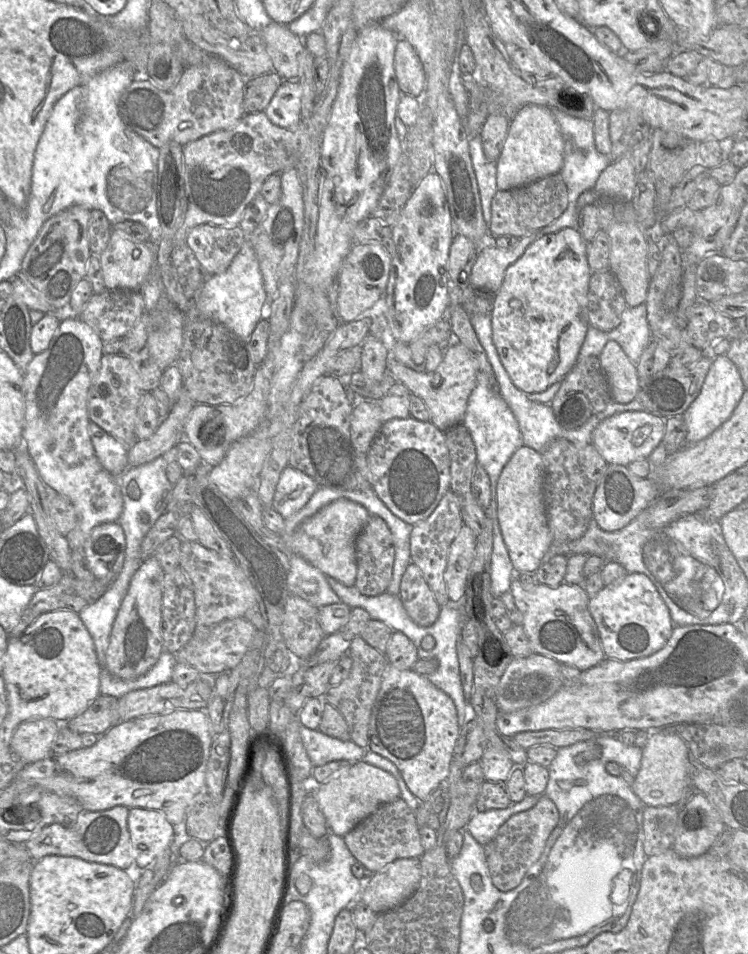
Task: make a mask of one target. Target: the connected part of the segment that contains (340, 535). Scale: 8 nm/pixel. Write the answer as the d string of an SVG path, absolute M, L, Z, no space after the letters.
M338 499L301 523L293 534L283 538L283 543L291 554L301 556L326 576L333 577L345 586L355 586L355 540L369 517L370 514L362 505L348 499Z

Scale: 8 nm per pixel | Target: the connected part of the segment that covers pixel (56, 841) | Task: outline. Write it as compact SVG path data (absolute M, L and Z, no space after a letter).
M115 806L97 812L83 809L79 812L77 820L72 826L48 825L30 838L24 846L33 861L40 860L47 855L57 855L76 857L125 870L135 861L128 831L128 814L129 809L125 806Z

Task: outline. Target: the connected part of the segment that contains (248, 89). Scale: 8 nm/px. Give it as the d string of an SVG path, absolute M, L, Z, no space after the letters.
M276 72L248 78L243 97L245 114L264 112L282 81L283 78Z

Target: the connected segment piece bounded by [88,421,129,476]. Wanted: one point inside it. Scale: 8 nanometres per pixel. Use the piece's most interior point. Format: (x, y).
(113, 455)

